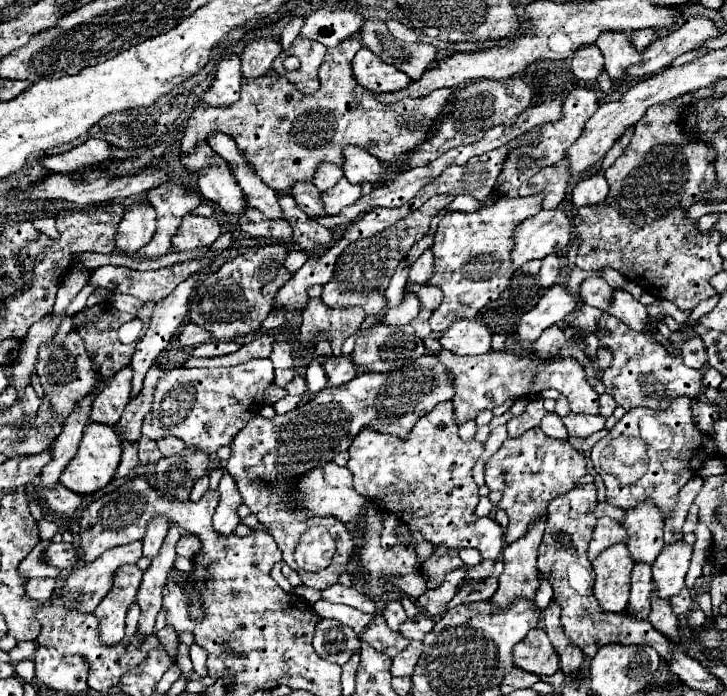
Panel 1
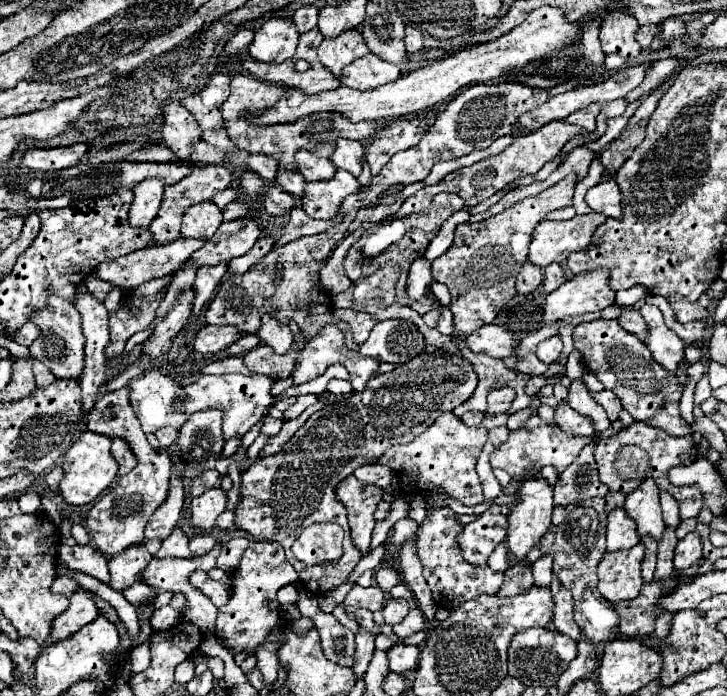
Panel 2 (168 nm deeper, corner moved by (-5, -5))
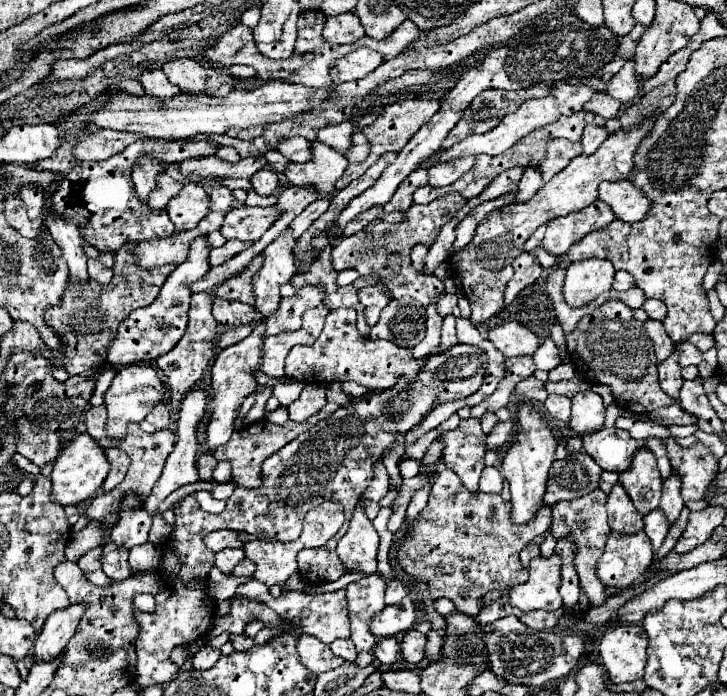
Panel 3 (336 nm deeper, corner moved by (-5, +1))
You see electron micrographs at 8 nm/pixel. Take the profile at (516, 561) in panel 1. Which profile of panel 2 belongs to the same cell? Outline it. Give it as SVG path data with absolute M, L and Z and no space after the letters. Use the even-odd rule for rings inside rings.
M533 476L523 480L523 484L519 486L519 494L521 494L521 502L515 504L507 516L509 520L507 552L515 562L525 562L527 554L539 544L541 536L545 536L545 532L549 530L551 510L555 504L553 504L553 488L545 480L535 480Z

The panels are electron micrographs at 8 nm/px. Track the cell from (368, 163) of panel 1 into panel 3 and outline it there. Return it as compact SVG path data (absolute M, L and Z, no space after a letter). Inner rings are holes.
M343 120L339 124L327 124L325 128L321 128L317 132L317 140L345 154L351 148L351 134L353 134L353 124L349 120Z

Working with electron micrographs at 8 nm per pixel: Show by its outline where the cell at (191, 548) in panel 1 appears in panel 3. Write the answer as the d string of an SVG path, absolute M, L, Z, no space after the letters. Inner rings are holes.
M217 530L205 536L205 546L219 552L221 548L245 548L245 542L241 542L233 530Z

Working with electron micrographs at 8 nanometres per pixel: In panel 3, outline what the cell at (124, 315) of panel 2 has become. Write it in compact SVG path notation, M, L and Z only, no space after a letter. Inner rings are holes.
M135 242L129 246L123 246L115 254L115 264L113 264L113 278L109 284L99 284L89 278L89 286L85 282L69 282L65 288L65 296L61 296L61 306L51 306L51 310L45 310L45 324L57 334L65 338L65 354L61 356L65 370L71 376L83 374L87 370L97 370L105 364L107 358L107 344L115 338L117 326L135 310L149 306L155 298L157 292L161 290L163 282L167 276L175 270L173 264L157 266L153 270L145 270L137 266L133 258Z

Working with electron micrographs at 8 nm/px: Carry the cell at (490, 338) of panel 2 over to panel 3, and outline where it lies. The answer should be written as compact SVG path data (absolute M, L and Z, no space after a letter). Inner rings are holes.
M507 322L503 326L489 330L489 340L507 358L535 354L535 350L539 348L539 336L533 334L531 330L527 330L519 322Z

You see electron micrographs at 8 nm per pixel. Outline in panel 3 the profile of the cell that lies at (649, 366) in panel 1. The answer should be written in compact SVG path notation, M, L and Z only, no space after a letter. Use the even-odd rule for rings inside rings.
M609 300L589 316L583 316L567 336L567 350L575 372L589 384L609 386L617 406L629 414L649 414L675 402L659 386L653 342L649 342L643 322L635 320L633 310L621 300Z

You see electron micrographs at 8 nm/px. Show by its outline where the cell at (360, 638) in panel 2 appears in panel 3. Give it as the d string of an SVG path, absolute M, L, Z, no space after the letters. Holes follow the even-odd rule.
M371 574L361 578L359 582L351 582L347 586L349 600L349 620L351 620L351 640L357 650L371 650L375 646L375 636L369 632L371 616L381 612L385 602L385 580L379 574Z

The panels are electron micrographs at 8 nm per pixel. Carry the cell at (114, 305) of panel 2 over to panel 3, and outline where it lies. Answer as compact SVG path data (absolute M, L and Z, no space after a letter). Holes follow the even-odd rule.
M88 259L87 271L89 277L99 282L100 284L108 284L113 277L113 271L107 269L101 261Z

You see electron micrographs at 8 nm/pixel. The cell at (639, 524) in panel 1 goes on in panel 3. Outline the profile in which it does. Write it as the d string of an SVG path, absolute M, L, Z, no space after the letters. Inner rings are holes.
M637 450L629 470L619 474L619 482L625 486L627 494L641 514L647 514L659 506L661 474L657 468L657 458L651 450Z

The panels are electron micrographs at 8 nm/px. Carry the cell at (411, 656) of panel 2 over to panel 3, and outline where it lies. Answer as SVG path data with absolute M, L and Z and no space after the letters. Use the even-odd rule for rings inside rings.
M383 638L377 642L377 646L371 650L375 654L375 658L385 664L391 666L399 660L399 642L395 638Z

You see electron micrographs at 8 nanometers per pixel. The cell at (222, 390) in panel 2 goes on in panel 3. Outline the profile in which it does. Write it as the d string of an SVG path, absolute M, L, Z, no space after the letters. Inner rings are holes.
M131 364L131 366L119 368L109 390L105 392L105 402L103 402L107 408L107 438L123 436L127 424L145 420L147 412L163 400L165 400L165 388L161 384L155 368L151 368L147 364Z

